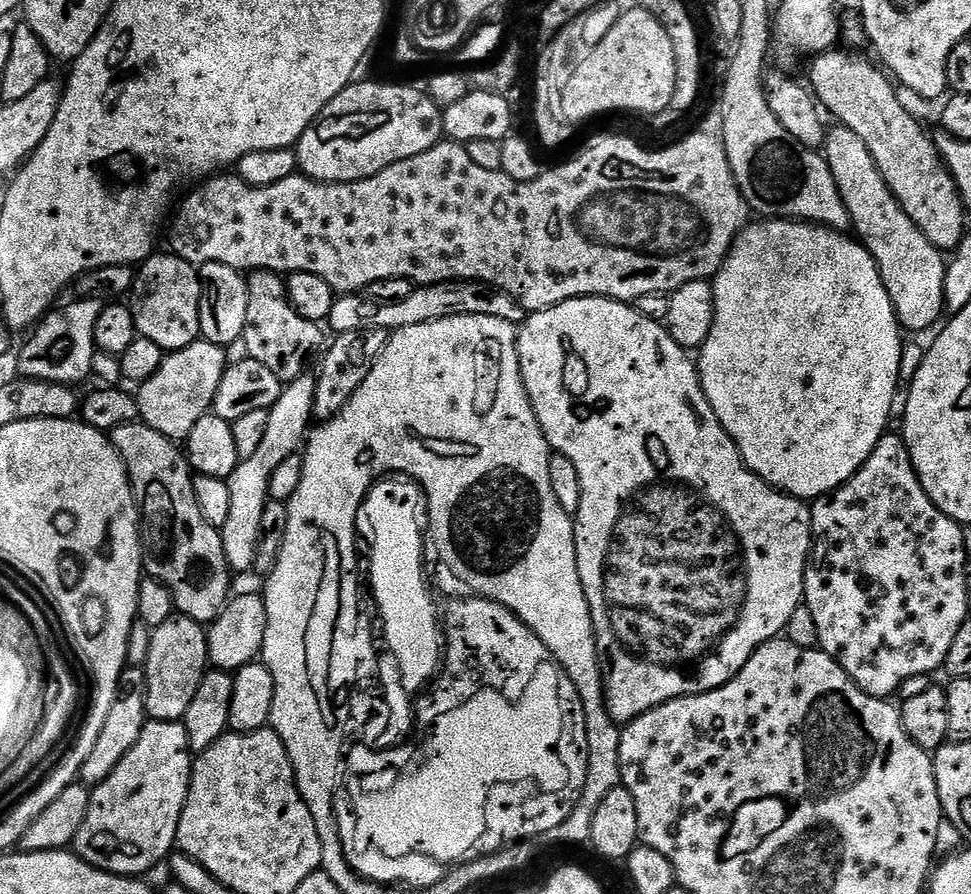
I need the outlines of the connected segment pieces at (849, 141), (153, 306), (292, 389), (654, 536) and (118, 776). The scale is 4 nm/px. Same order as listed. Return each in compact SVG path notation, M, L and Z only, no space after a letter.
M843 126L835 127L827 129L822 155L834 174L834 182L842 194L842 202L852 219L855 235L865 250L876 259L880 277L886 286L886 294L890 294L890 302L896 311L896 319L899 320L900 327L905 333L924 332L927 328L932 327L935 329L941 323L940 315L945 315L946 312L944 307L945 253L941 249L935 248L930 242L930 238L926 238L926 234L922 234L922 230L918 230L918 226L914 226L914 222L908 217L906 210L902 210L902 206L886 186L870 150L866 150L866 142L862 142L862 138L858 138L858 134L854 134L854 130Z
M153 254L139 265L136 281L130 293L132 317L136 323L136 331L141 336L150 338L150 342L158 342L165 353L176 352L201 339L200 334L200 274L197 265L186 262L180 256Z
M305 374L290 381L284 385L284 393L274 402L274 406L268 409L268 425L266 426L266 435L262 438L262 443L258 445L258 451L250 458L239 462L237 468L227 478L230 486L230 515L226 517L226 526L220 529L222 546L226 554L226 562L233 573L247 572L251 573L252 563L255 560L256 547L258 546L259 530L261 527L262 514L265 513L266 506L269 502L270 477L273 476L274 470L280 465L285 458L297 455L305 443L306 437L310 431L310 425L314 417L314 390L316 389L316 377L312 374Z
M579 296L573 300L562 302L553 308L547 308L541 312L533 312L519 325L516 338L516 349L520 359L520 379L526 386L526 394L532 403L534 414L542 426L542 434L546 438L549 448L553 452L561 452L570 462L574 462L574 467L578 470L578 479L582 482L582 502L578 506L574 517L576 526L576 561L578 562L578 578L582 578L582 590L586 590L586 598L590 606L590 618L594 622L594 634L596 635L596 649L600 655L600 673L604 675L604 701L608 707L610 718L615 720L617 725L629 724L631 720L637 720L642 714L654 710L671 700L677 700L683 696L697 696L703 692L709 692L715 688L722 687L726 682L730 682L746 666L748 658L759 650L767 640L775 640L785 631L790 622L791 615L802 605L804 598L804 572L808 568L808 558L812 555L812 509L805 501L796 499L795 496L787 496L784 492L779 492L777 488L771 488L765 480L758 478L746 466L738 446L726 434L722 422L714 414L706 394L702 390L700 381L700 370L695 359L692 360L689 353L674 338L670 338L667 327L661 321L651 320L636 311L631 303L622 300L607 300L605 296Z
M148 720L142 734L138 734L138 742L134 742L126 758L118 762L110 778L91 789L90 806L74 841L75 855L81 860L101 872L140 878L177 847L178 822L188 797L194 759L193 753L188 753L188 732L184 726L179 720Z

